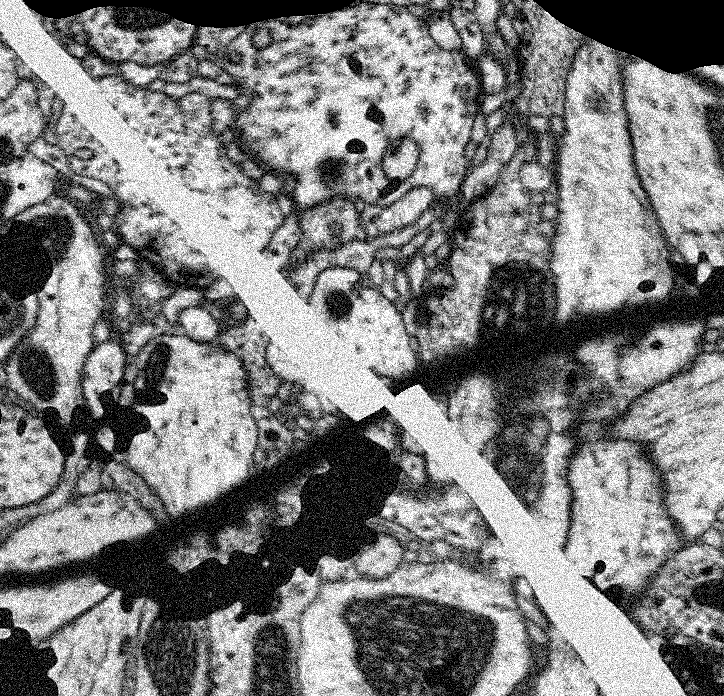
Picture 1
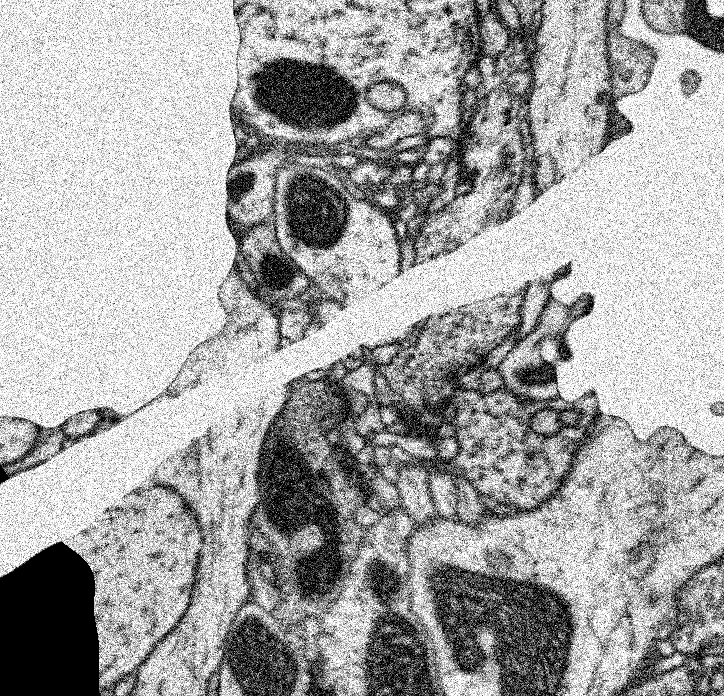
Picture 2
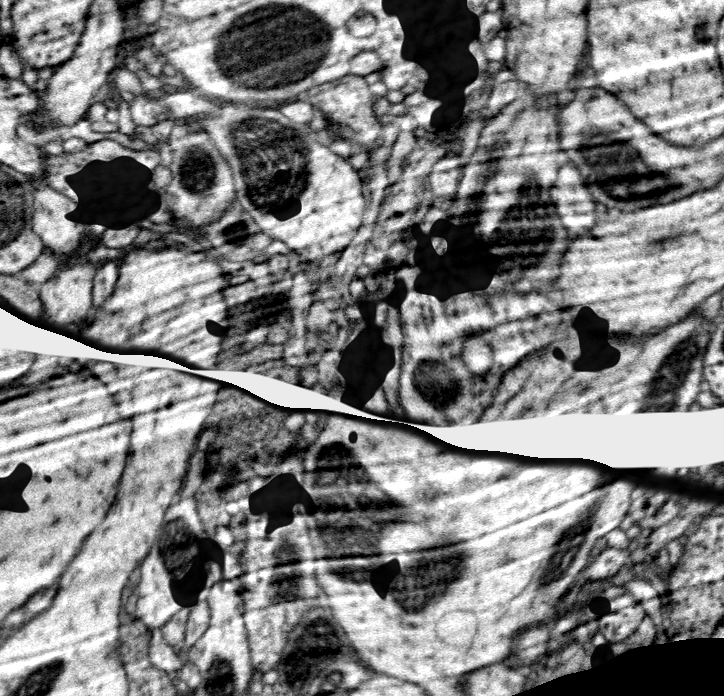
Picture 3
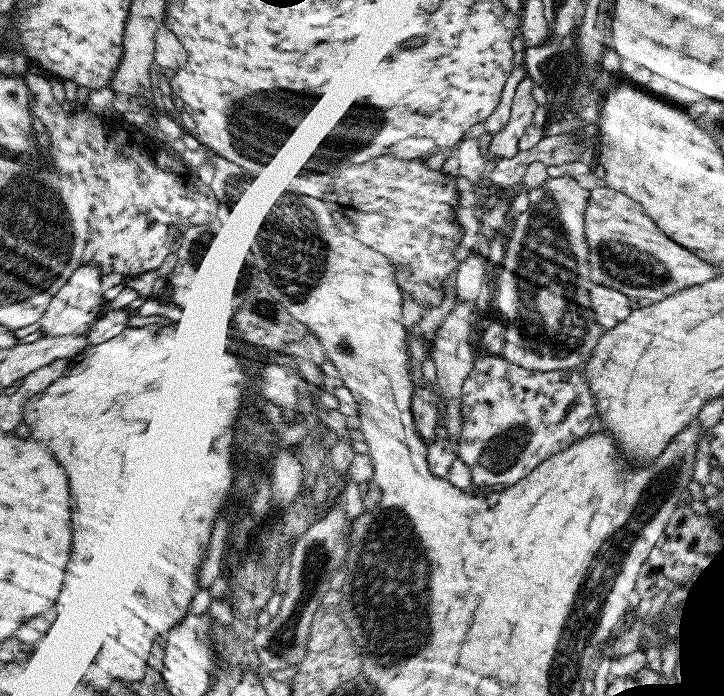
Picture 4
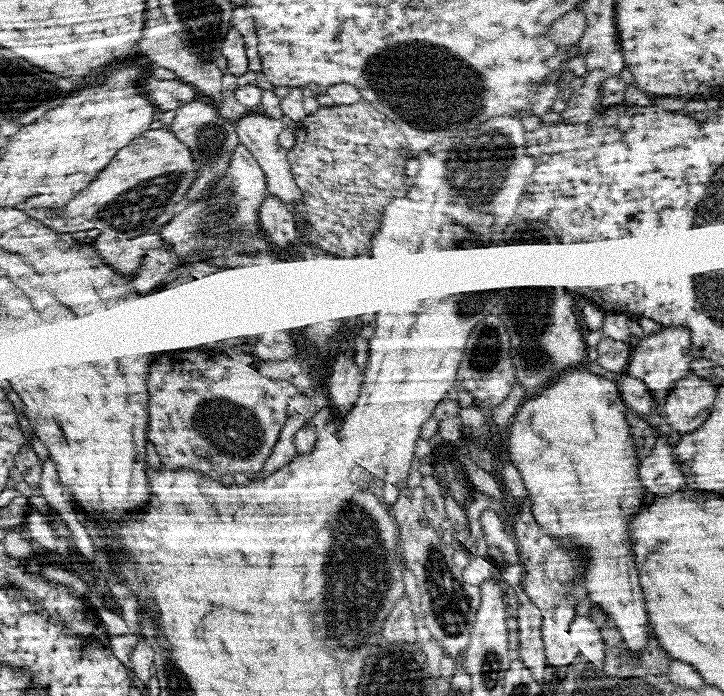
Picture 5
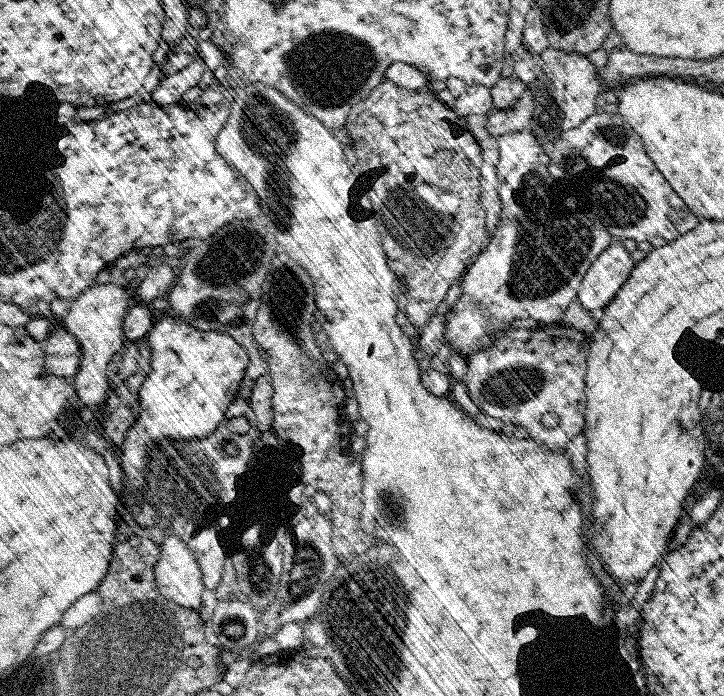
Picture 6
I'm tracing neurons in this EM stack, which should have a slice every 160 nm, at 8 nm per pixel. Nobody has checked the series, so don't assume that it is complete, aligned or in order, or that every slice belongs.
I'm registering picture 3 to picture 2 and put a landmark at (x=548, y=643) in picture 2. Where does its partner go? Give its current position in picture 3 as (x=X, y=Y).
(x=456, y=553)

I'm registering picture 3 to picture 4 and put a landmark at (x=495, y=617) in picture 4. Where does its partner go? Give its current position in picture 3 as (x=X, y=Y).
(x=461, y=558)

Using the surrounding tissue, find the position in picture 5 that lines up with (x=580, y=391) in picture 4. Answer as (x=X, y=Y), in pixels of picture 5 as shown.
(x=149, y=378)

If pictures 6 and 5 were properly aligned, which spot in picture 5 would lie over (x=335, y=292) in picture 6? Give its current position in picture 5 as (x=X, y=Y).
(x=439, y=346)

